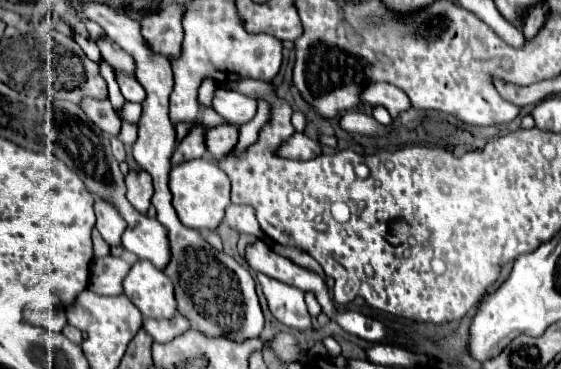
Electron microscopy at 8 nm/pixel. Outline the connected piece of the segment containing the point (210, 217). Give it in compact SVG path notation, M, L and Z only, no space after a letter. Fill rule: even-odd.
M210 158L200 160L188 160L172 168L170 172L170 192L174 196L172 204L178 212L178 218L184 226L194 230L214 230L224 220L226 206L230 204L230 180L226 178L224 170Z

